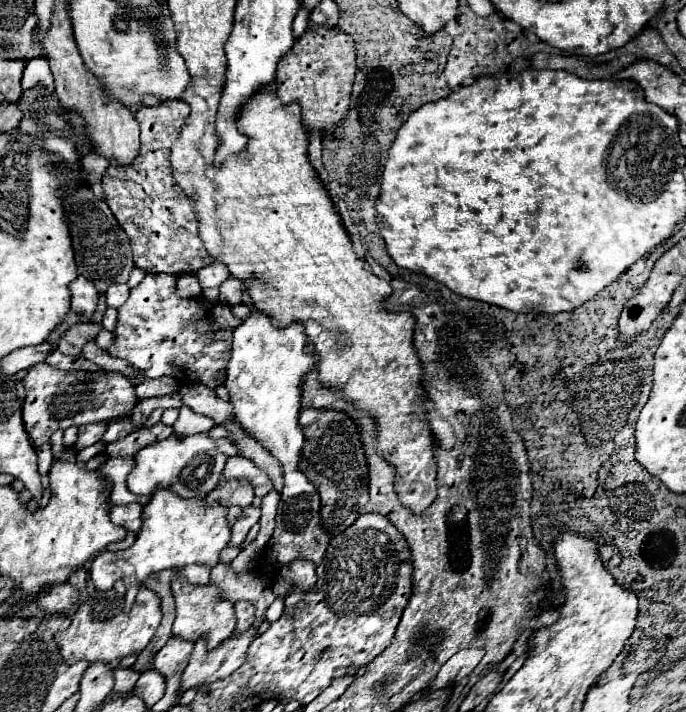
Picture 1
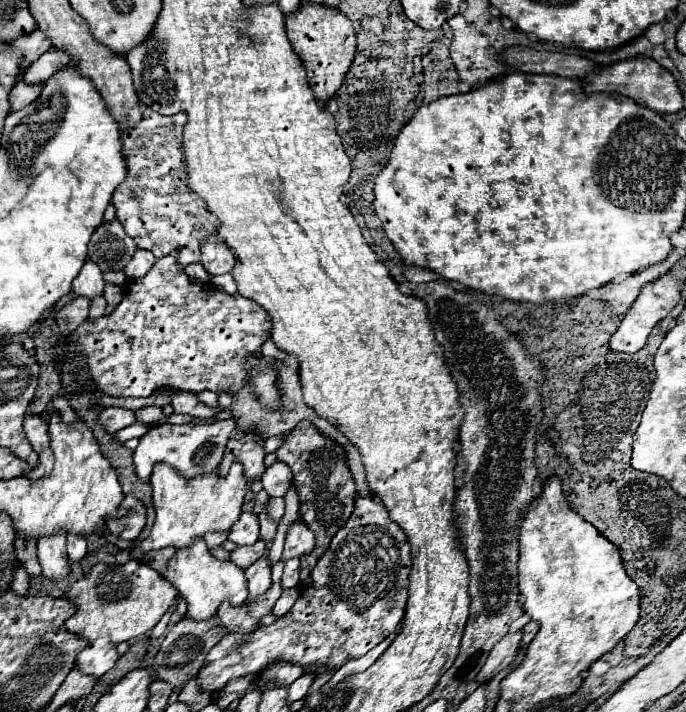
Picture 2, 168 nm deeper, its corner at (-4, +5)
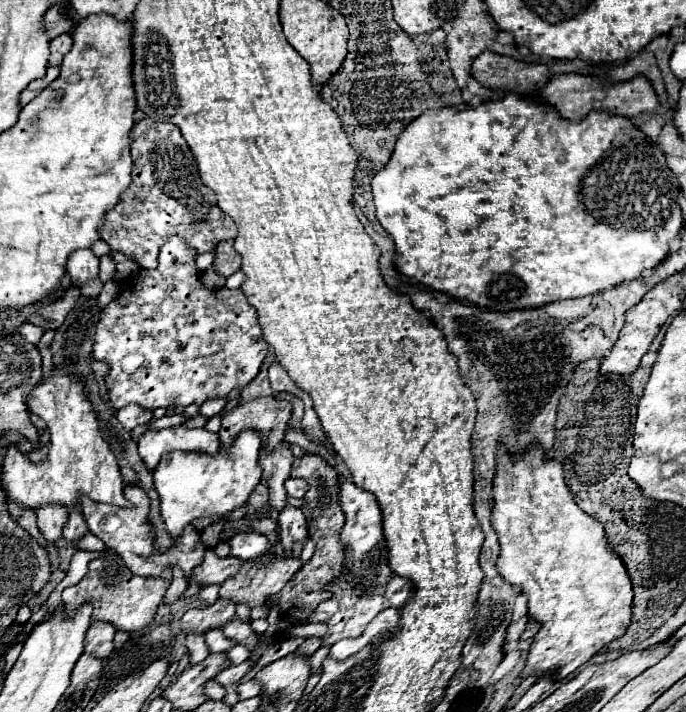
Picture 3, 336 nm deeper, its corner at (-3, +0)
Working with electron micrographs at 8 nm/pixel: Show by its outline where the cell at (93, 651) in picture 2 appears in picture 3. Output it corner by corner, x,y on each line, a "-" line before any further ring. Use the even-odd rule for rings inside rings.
94,621
86,633
84,653
92,653
92,655
98,655
100,659
104,659
114,649
114,645
112,645
114,633
116,633
116,629
110,623

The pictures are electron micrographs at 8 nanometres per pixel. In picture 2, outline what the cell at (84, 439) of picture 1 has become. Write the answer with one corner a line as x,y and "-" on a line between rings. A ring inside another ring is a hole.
105,408
97,422
105,428
105,432
117,432
121,428
127,428
129,424
135,422
135,414
133,410
125,410
125,408

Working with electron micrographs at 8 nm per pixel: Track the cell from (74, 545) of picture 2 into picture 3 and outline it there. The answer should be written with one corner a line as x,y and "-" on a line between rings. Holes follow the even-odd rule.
70,509
68,511
68,521
66,521
66,525
64,525
64,539
66,541
76,541
76,539
80,539
84,533
88,531
88,525
86,525
86,521
84,521
84,515
82,515
82,511
78,511
78,509

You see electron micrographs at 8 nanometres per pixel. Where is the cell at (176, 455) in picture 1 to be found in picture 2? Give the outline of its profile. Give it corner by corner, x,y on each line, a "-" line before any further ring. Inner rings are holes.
233,418
213,422
213,424
197,424
197,426
161,424
161,426
149,430
145,436
139,438
139,446
133,454
135,474
143,482
149,482
151,470
157,462
169,464
183,478
195,478
195,476
201,476
201,474
211,474
219,468
223,452
225,452
225,444
227,444
233,430
235,430
235,420

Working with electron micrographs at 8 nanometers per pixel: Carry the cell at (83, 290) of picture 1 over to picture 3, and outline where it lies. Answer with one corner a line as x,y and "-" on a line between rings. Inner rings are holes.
78,249
70,255
66,271
72,277
72,285
82,285
86,279
98,277
98,257
90,249

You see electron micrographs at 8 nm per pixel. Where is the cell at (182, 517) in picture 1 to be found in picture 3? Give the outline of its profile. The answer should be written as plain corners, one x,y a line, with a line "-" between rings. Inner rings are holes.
244,429
228,449
220,447
216,455
208,455
202,451
170,451
162,455
158,467
154,469
154,487
160,495
162,517
172,539
180,537
182,529
194,519
230,513
250,497
252,489
260,483
262,477
260,447
260,433

